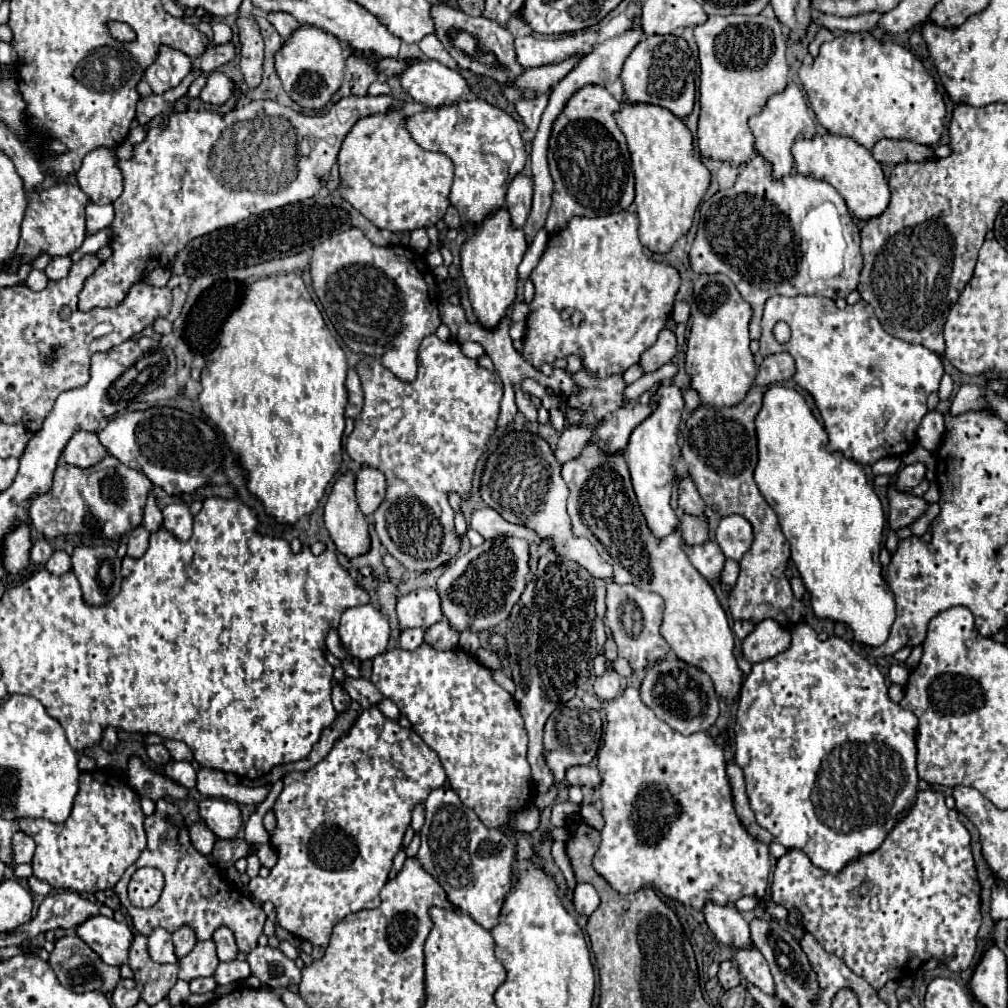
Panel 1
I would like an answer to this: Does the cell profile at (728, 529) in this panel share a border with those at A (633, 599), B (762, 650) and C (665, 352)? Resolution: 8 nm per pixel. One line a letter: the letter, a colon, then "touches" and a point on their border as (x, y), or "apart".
A: apart
B: apart
C: apart

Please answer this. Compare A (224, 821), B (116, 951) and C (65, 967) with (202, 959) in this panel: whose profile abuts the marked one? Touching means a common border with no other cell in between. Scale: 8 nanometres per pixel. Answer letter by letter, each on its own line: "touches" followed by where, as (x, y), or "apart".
A: apart
B: apart
C: apart

